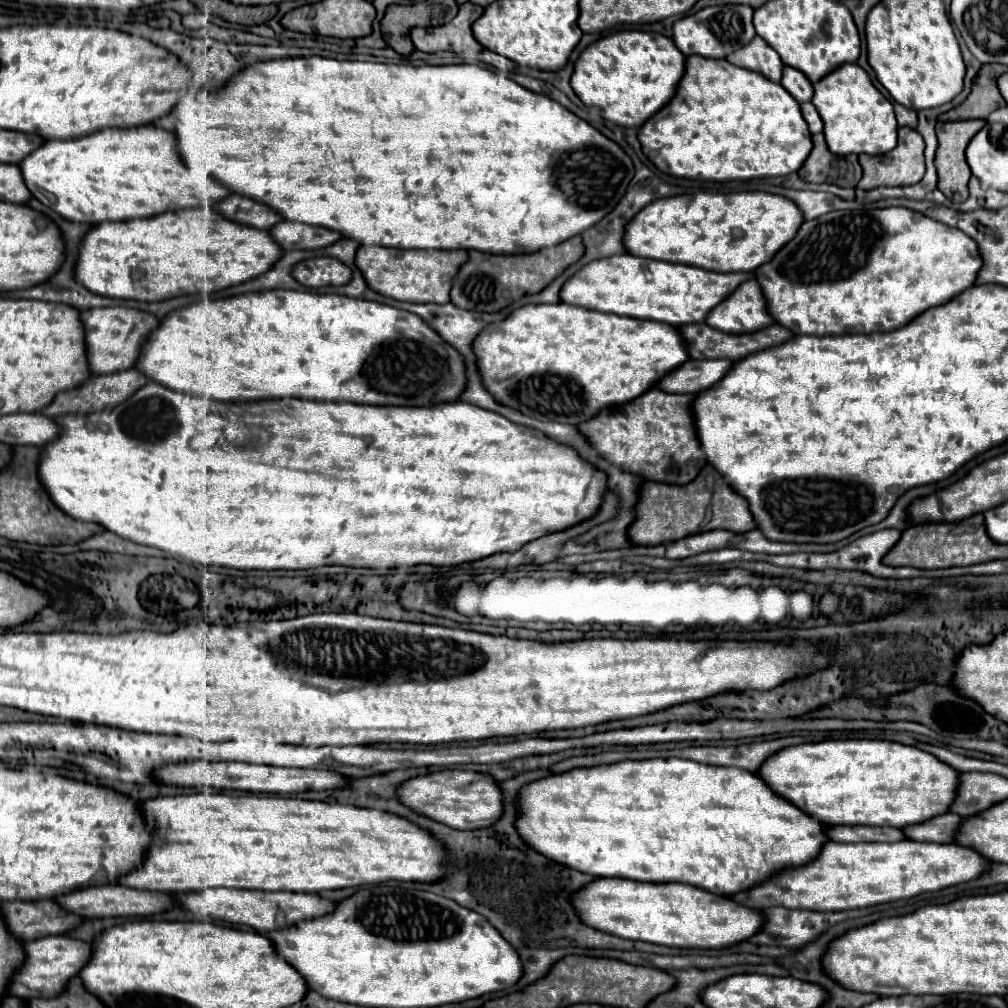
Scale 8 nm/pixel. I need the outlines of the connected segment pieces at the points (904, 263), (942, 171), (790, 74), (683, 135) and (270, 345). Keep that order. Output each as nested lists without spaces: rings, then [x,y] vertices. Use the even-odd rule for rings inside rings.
[[[896,206],[882,210],[838,210],[804,222],[796,238],[756,270],[756,280],[766,296],[768,312],[794,334],[870,334],[874,330],[900,328],[922,314],[922,310],[950,302],[950,298],[974,284],[980,268],[982,256],[978,254],[978,244],[968,234],[910,208]]]
[[[958,120],[958,122],[938,122],[938,152],[936,152],[936,172],[938,188],[952,202],[964,202],[968,198],[970,168],[966,164],[964,150],[972,136],[986,124],[986,120]]]
[[[784,66],[784,74],[782,74],[780,84],[782,84],[798,102],[810,102],[810,100],[812,100],[814,88],[812,88],[810,80],[808,80],[800,70],[794,70],[794,68],[790,68],[790,66]]]
[[[686,58],[686,74],[678,84],[678,92],[668,106],[658,110],[644,122],[638,132],[644,154],[666,174],[696,180],[752,180],[764,176],[786,176],[796,172],[812,150],[812,138],[806,120],[800,114],[800,104],[774,82],[766,82],[760,74],[742,70],[726,60]]]
[[[266,290],[226,300],[202,300],[170,312],[148,336],[136,368],[176,392],[220,402],[302,398],[374,406],[436,406],[460,400],[468,384],[464,356],[438,338],[422,318],[380,302],[340,294]]]

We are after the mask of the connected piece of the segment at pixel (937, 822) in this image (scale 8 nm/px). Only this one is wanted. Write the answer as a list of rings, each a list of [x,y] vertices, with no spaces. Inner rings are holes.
[[[948,812],[948,814],[942,814],[938,818],[932,818],[930,822],[908,826],[906,834],[910,840],[950,842],[950,838],[954,838],[954,830],[958,830],[958,822],[962,822],[962,816]]]

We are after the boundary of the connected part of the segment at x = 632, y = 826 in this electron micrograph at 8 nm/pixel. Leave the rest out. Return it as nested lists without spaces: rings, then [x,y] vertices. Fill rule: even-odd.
[[[654,758],[654,760],[626,760],[610,766],[594,766],[594,768],[574,768],[566,774],[554,774],[544,780],[532,782],[522,788],[520,794],[520,816],[516,820],[518,834],[526,838],[526,842],[542,852],[544,856],[554,858],[574,870],[592,874],[592,876],[618,876],[628,880],[648,880],[648,882],[684,882],[694,884],[702,890],[712,894],[728,896],[738,894],[738,890],[750,890],[750,886],[758,886],[758,882],[766,882],[774,870],[782,870],[782,866],[802,866],[802,862],[810,862],[810,858],[818,856],[822,850],[822,842],[826,842],[826,834],[822,834],[822,826],[828,826],[814,816],[808,816],[792,802],[780,798],[758,774],[738,768],[726,766],[702,766],[692,760],[678,760],[678,758]]]

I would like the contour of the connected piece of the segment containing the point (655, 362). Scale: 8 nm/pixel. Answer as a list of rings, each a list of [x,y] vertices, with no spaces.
[[[530,304],[530,306],[522,306],[518,310],[514,310],[506,320],[490,324],[474,342],[474,352],[478,356],[478,366],[482,372],[482,380],[486,384],[486,388],[494,394],[494,398],[500,404],[506,404],[510,408],[520,410],[522,414],[534,416],[538,420],[552,420],[552,422],[562,422],[562,424],[580,424],[580,422],[588,422],[590,418],[594,418],[600,410],[610,408],[610,406],[622,406],[626,402],[630,402],[630,398],[638,398],[638,394],[644,394],[644,390],[656,386],[656,382],[660,382],[664,378],[664,374],[670,374],[672,370],[676,370],[678,366],[682,366],[690,356],[686,354],[686,342],[682,342],[682,334],[678,334],[678,328],[670,326],[670,324],[662,324],[662,322],[652,322],[652,320],[634,320],[628,316],[618,316],[618,314],[604,314],[604,312],[590,312],[586,308],[580,306],[572,306],[572,304]]]

